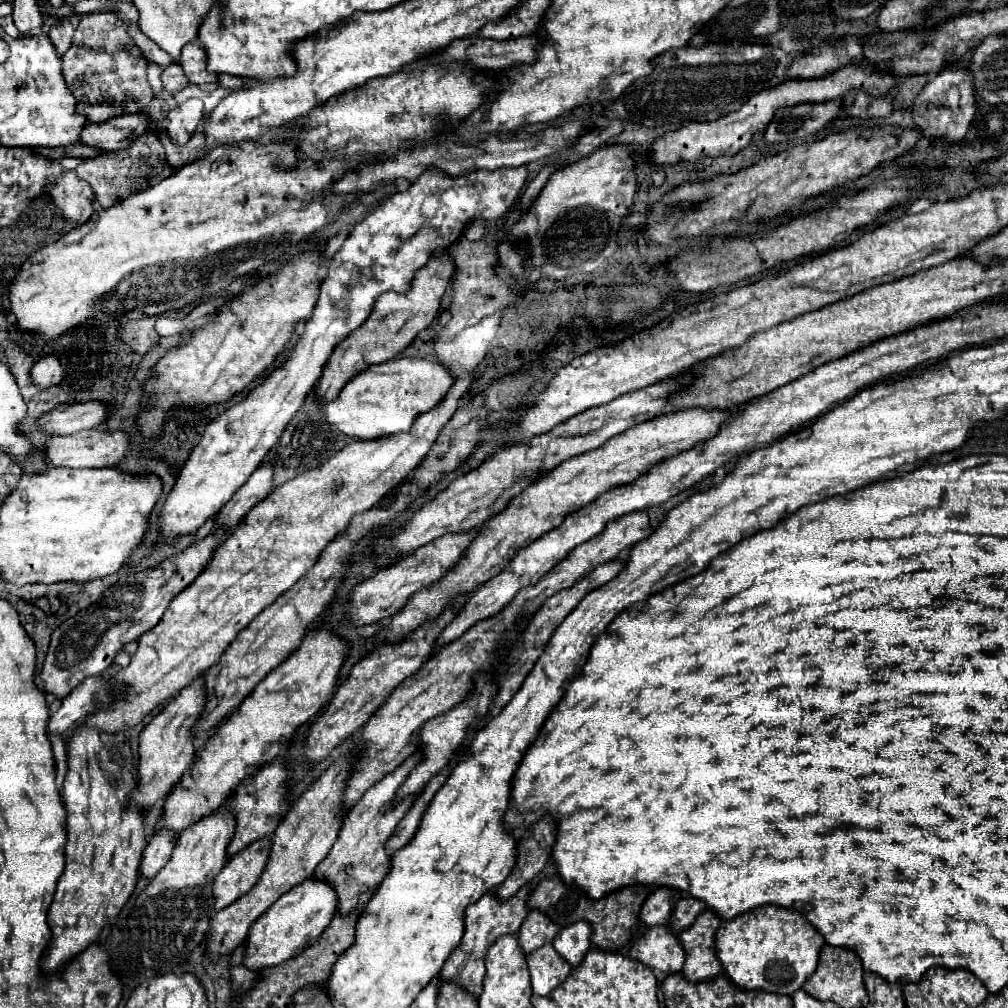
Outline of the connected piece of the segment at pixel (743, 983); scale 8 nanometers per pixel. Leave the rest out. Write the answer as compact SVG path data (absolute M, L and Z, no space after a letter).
M770 904L722 922L716 932L716 956L724 974L728 974L736 986L742 990L764 990L786 996L800 990L812 976L822 946L824 938L802 914Z

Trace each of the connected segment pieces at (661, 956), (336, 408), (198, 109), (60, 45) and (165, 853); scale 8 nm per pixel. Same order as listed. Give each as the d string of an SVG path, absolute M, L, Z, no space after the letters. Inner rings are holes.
M668 926L648 928L632 944L630 958L664 974L676 974L684 966L684 950Z
M394 358L354 374L340 390L340 396L326 404L326 422L336 432L358 440L374 440L386 434L406 432L416 416L444 398L452 382L450 372L438 362L424 358Z
M186 100L184 104L170 108L166 114L168 136L176 144L186 144L190 140L192 130L196 130L202 118L204 118L204 106L196 106L192 100Z
M60 18L58 24L54 24L48 32L48 36L52 38L58 56L62 56L68 50L68 44L72 42L72 34L74 34L74 26L70 24L68 18Z
M168 830L156 832L150 838L150 842L148 842L148 846L146 846L144 854L142 854L140 876L152 880L160 872L160 868L168 862L174 846L176 846L176 838L174 838L172 832L170 834L168 834Z

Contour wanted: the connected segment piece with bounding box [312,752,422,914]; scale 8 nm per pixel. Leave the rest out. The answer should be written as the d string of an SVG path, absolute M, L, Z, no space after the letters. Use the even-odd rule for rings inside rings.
M420 752L412 754L404 764L400 764L394 772L390 772L386 778L382 778L376 786L372 786L362 796L362 800L344 816L342 828L338 832L338 840L334 842L332 850L316 866L312 878L314 880L328 882L336 890L336 894L338 894L336 914L348 914L358 904L360 894L364 894L368 890L376 890L376 886L386 876L388 866L390 866L390 856L384 852L384 842L392 836L396 824L404 818L404 814L408 812L408 808L412 806L412 800L416 798L416 796L408 796L408 798L400 800L398 804L394 804L396 790L406 780L406 776L410 774L410 770L420 762L420 758L422 758ZM350 880L354 882L356 888L350 888L348 886Z

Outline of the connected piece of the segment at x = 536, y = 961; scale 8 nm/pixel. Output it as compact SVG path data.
M546 944L540 950L528 954L526 964L530 970L532 992L536 996L548 996L572 970L572 966L568 966L568 962L556 954L552 944Z

